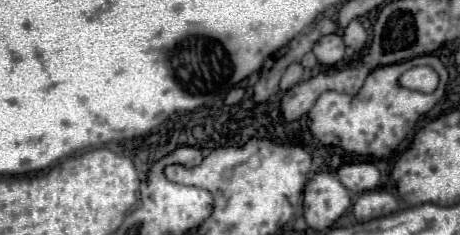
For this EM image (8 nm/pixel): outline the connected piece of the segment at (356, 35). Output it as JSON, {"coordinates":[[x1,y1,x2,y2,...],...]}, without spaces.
{"coordinates":[[353,20,347,28,345,28,345,34,343,34,343,40,349,48,353,48,355,52,361,52,367,44,367,32,365,28,359,24,359,20]]}

